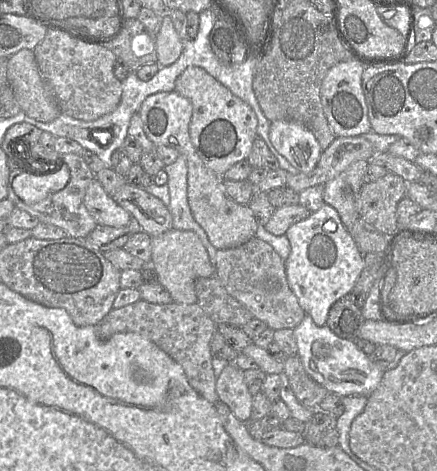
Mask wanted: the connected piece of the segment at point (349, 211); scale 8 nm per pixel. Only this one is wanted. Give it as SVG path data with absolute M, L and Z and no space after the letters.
M367 160L356 161L337 177L324 184L324 203L336 209L349 233L360 217L359 193L365 183L368 166Z

